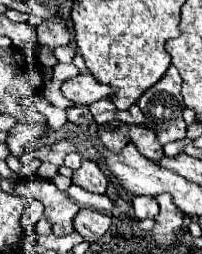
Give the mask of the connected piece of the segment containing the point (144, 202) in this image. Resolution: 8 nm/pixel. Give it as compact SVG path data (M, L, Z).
M136 195L134 197L134 211L138 219L146 219L146 217L156 217L158 215L158 201L154 197L148 195Z

